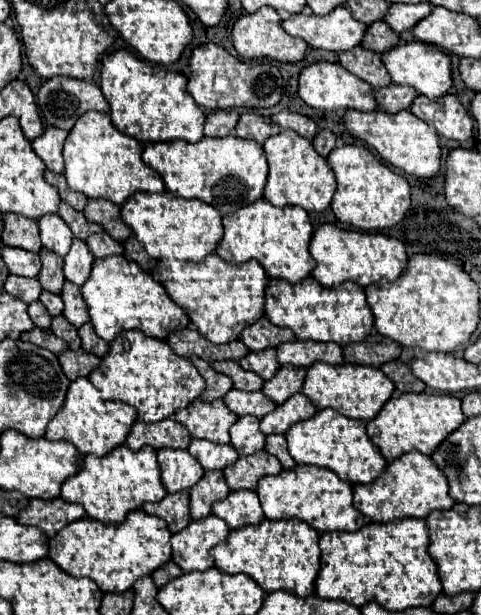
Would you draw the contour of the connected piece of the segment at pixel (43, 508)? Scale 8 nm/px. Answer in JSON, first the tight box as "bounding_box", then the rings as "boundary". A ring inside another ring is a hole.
{"bounding_box":[18,498,86,536],"boundary":[[[62,498],[56,500],[30,500],[28,508],[18,514],[18,522],[26,526],[36,526],[46,532],[46,536],[56,536],[66,524],[84,518],[86,512],[80,504],[64,502]]]}

